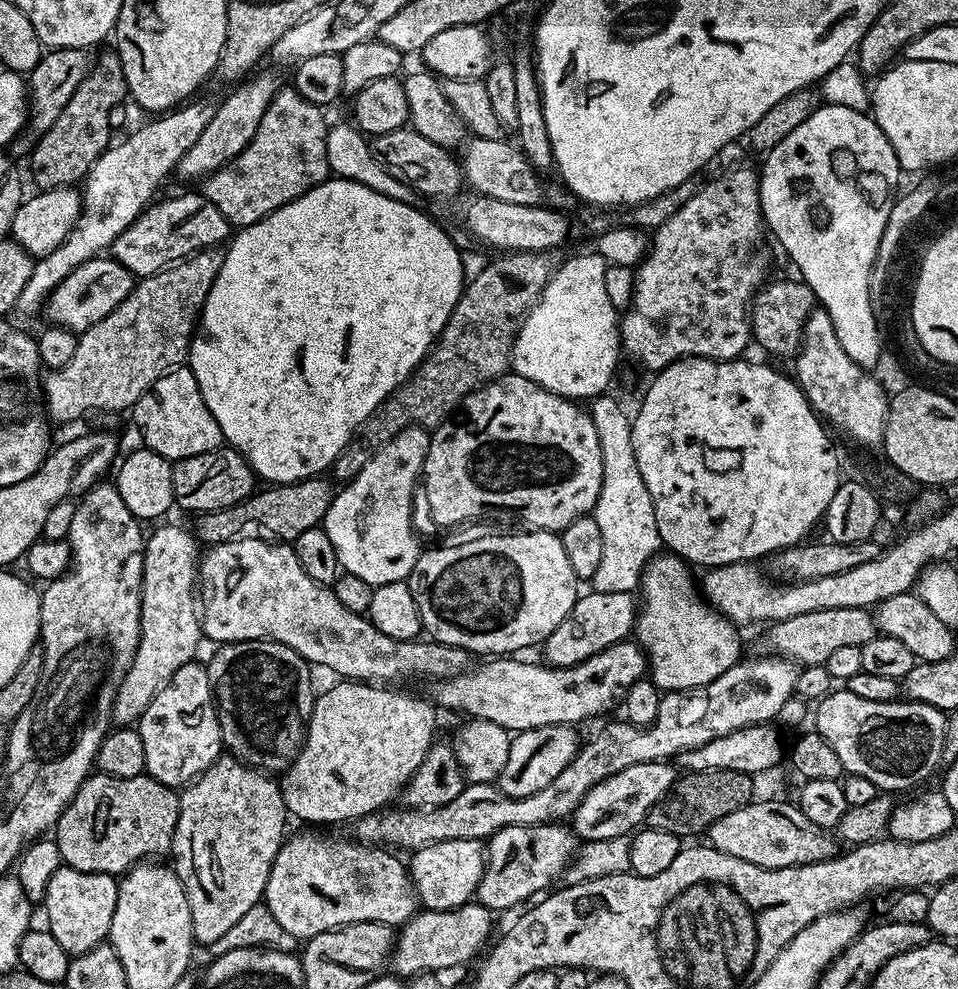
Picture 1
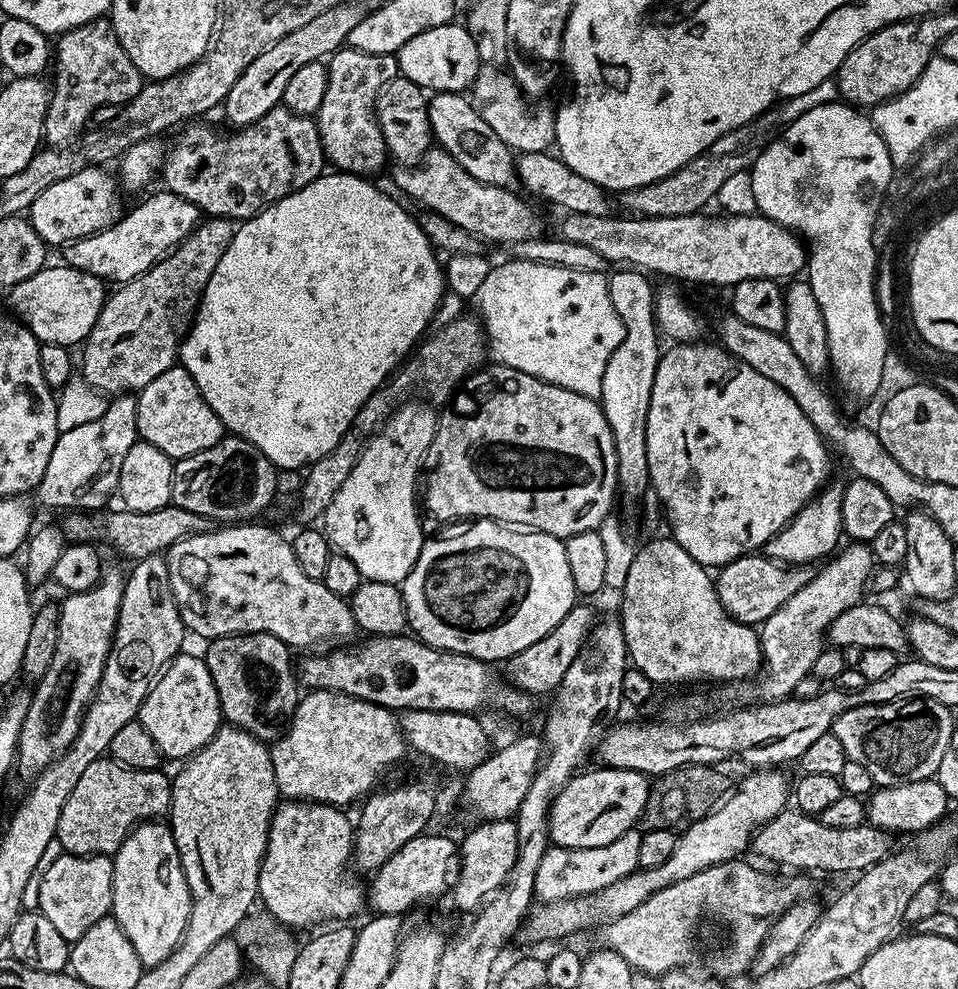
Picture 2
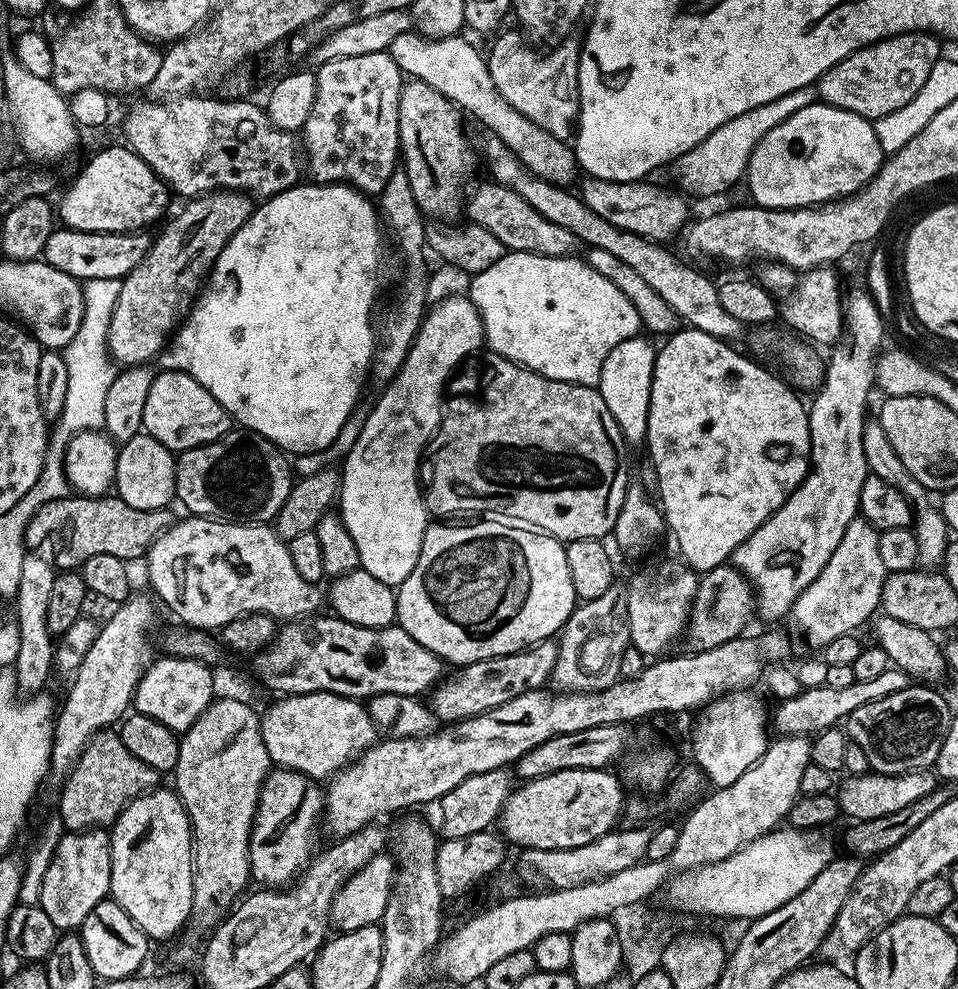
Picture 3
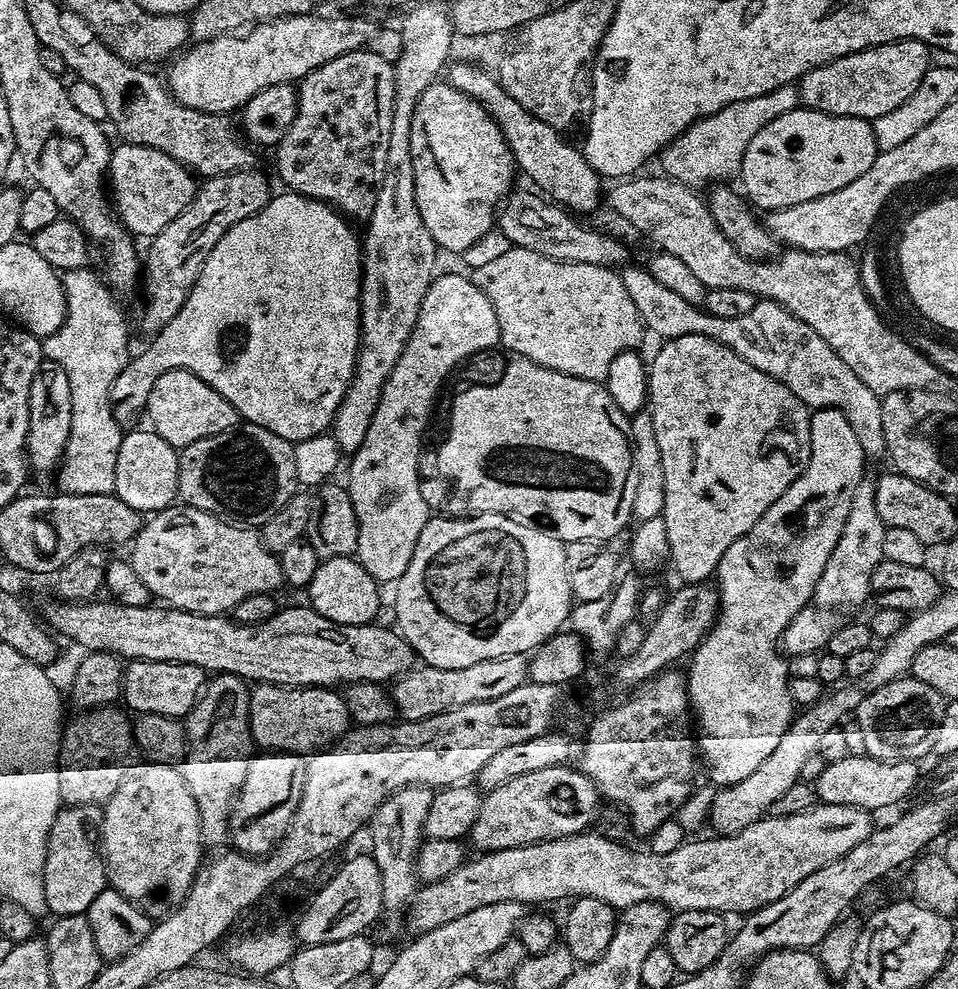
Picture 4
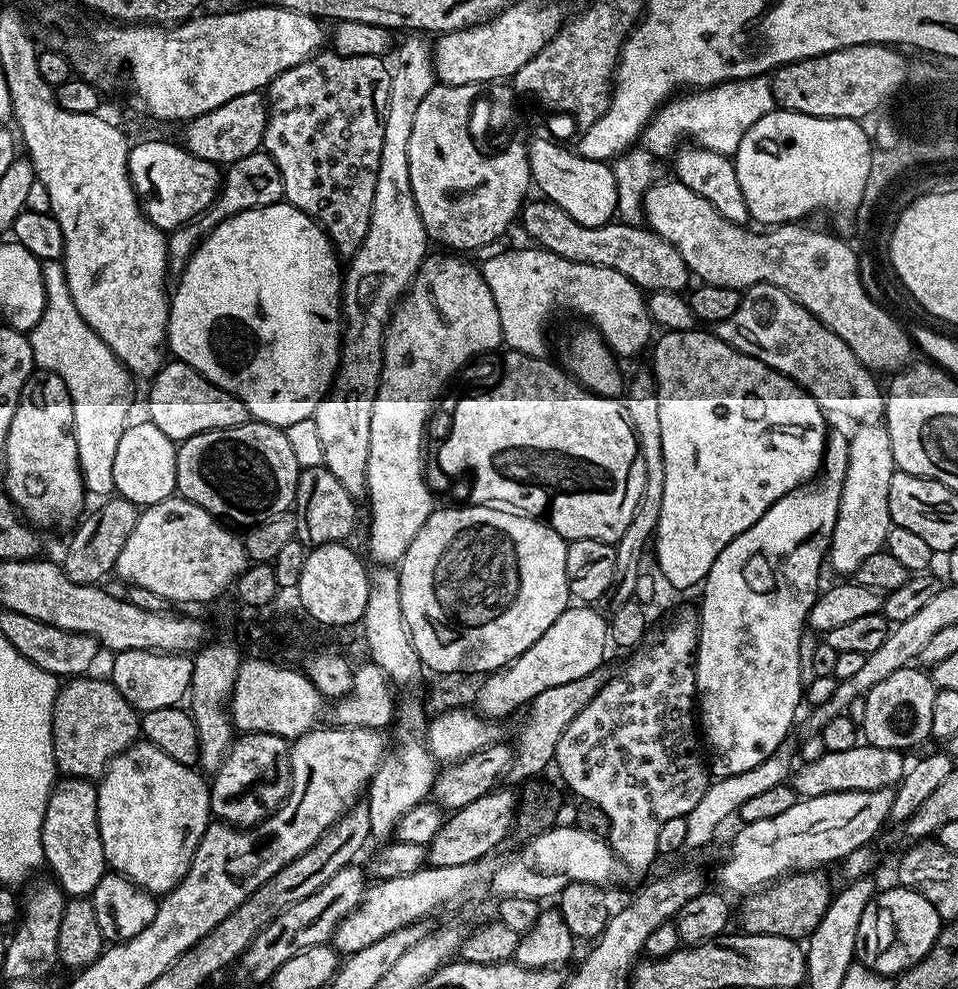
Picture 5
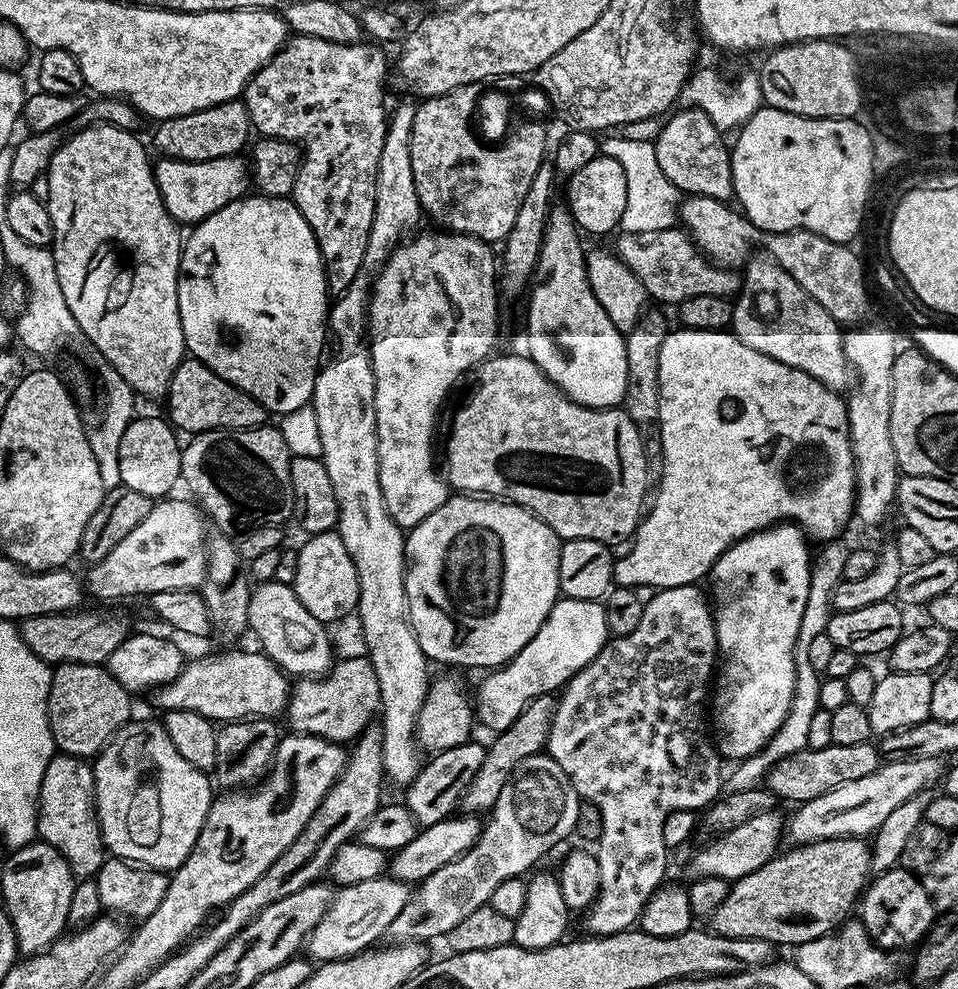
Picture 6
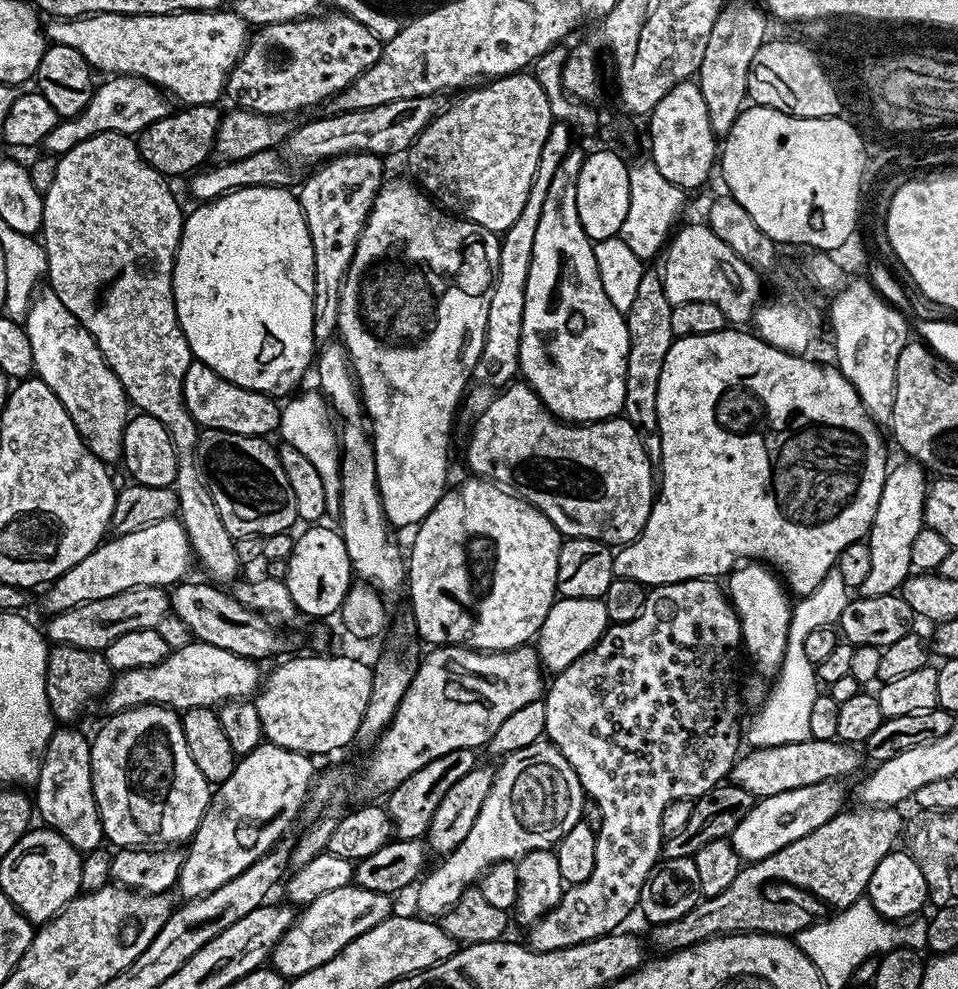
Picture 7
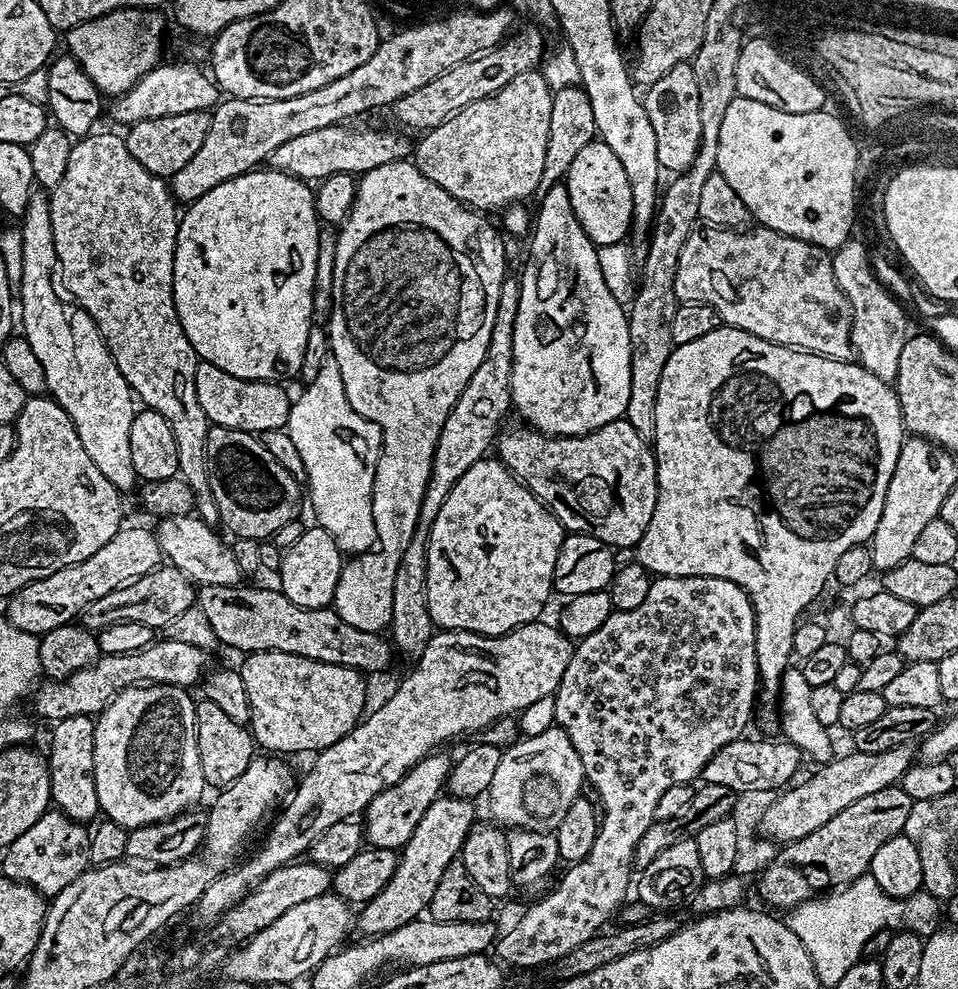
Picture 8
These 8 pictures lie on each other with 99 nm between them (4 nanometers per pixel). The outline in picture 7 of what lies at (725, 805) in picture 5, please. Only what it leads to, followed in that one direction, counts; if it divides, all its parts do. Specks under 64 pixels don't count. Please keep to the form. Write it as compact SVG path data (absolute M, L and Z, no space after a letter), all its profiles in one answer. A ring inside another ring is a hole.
M835 570L828 572L822 582L816 584L816 588L805 596L799 597L792 606L792 621L788 627L788 641L784 657L780 663L780 671L774 677L772 689L768 692L768 698L764 702L756 721L747 725L746 740L752 748L767 748L769 744L789 744L790 742L802 742L810 737L810 706L814 695L814 665L810 658L806 658L806 634L819 628L827 628L835 625L840 619L842 610L846 610L850 599L850 590L846 582L842 582L842 574Z

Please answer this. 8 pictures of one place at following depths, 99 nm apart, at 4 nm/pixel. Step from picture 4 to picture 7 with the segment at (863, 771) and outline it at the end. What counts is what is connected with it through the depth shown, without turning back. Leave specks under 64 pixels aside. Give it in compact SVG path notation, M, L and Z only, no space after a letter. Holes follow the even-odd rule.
M806 738L802 742L789 744L771 743L767 748L752 748L745 751L732 765L731 783L742 786L754 798L786 794L786 790L798 790L798 786L814 786L818 782L848 778L860 764L860 756L855 747L837 739L814 740Z

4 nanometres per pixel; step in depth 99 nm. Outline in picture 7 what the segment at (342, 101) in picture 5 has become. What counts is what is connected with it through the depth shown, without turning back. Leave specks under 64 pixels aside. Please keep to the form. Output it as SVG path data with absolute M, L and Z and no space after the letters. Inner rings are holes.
M333 11L330 15L317 14L315 16L307 16L304 20L291 20L290 22L278 22L277 24L271 24L265 28L256 28L251 33L248 41L248 46L240 56L240 60L232 68L231 74L228 75L228 87L226 89L227 99L232 99L231 102L237 108L245 108L247 112L257 112L263 116L279 116L281 118L287 117L287 112L300 112L303 108L312 108L315 104L331 101L333 96L337 96L343 88L350 86L350 82L354 82L365 72L370 70L370 66L374 66L374 62L378 62L380 57L380 49L382 47L382 41L375 36L369 29L362 24L362 22L356 21L350 16L345 16L340 11ZM350 152L342 156L334 156L331 160L321 163L317 172L298 188L298 199L306 226L310 230L310 238L314 246L314 326L312 337L317 342L328 342L337 335L338 314L342 302L342 286L346 282L346 274L350 270L350 262L354 262L354 250L358 246L358 238L364 225L368 223L368 215L374 206L377 194L385 183L385 161L372 152Z

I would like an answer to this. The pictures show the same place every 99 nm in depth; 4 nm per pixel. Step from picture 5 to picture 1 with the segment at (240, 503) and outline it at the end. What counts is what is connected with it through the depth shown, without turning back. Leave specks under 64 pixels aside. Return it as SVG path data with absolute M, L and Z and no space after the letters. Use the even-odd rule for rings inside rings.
M221 446L215 452L194 454L172 464L172 498L191 514L213 512L229 508L253 495L258 484L257 477L248 465L244 453L231 446Z

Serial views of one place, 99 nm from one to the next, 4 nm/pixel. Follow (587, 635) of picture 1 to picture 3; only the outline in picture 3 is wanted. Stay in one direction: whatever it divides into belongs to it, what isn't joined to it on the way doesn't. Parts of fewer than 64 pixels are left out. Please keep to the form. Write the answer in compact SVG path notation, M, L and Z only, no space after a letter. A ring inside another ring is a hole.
M549 638L538 641L531 648L523 648L521 652L457 667L453 676L445 675L430 693L430 707L437 721L445 725L456 724L459 720L474 718L486 710L494 710L494 706L502 706L502 702L510 702L510 698L518 698L518 694L544 688L551 681L559 649L559 643Z

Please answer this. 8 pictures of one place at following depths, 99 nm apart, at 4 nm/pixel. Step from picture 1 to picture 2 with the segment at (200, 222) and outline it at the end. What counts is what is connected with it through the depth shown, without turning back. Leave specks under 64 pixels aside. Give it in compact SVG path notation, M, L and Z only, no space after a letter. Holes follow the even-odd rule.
M167 190L159 191L146 197L141 204L134 205L129 212L127 209L121 219L101 232L63 245L63 263L74 270L94 274L105 282L116 280L117 285L138 278L138 274L153 268L161 258L179 246L202 219L202 209L186 202L186 198L178 198L178 194Z

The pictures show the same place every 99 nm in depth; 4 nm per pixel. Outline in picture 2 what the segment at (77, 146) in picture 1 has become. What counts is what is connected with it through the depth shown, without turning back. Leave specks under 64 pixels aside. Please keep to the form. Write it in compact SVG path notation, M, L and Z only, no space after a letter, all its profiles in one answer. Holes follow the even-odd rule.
M104 18L63 33L54 44L54 68L55 64L56 84L54 80L50 88L52 103L44 123L44 140L52 146L71 145L89 127L88 120L90 124L102 106L127 104L146 83L138 66L130 62L126 50L118 42L111 23Z

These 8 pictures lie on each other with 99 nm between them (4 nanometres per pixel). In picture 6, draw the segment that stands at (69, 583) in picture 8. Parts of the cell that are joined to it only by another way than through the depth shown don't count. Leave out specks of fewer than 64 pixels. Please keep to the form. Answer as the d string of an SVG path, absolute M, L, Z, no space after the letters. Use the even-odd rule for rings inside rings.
M157 499L150 514L146 514L146 518L142 518L142 522L138 522L138 526L134 526L134 530L130 530L130 534L126 534L126 538L122 538L122 542L118 542L118 546L114 546L114 550L110 550L106 558L102 558L102 562L87 569L86 592L89 597L97 596L100 600L120 600L123 596L144 598L152 592L196 590L203 585L208 561L205 521L191 499L188 499L189 501L172 499Z

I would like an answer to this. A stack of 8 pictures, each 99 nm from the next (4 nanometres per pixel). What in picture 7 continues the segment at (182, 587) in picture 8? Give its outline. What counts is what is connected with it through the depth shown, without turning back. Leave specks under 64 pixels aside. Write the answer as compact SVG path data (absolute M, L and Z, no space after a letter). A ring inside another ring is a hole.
M138 586L126 590L122 594L114 594L110 598L98 598L94 602L86 602L74 606L57 616L47 617L46 636L53 645L65 644L78 646L82 650L103 652L118 634L126 634L130 630L156 628L169 609L169 593L158 586Z

